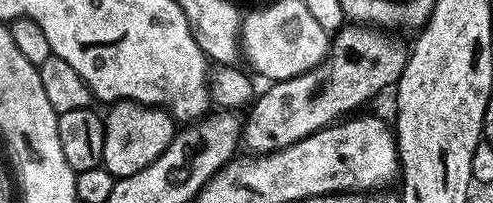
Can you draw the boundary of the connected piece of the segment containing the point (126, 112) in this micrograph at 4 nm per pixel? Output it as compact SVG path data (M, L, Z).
M115 101L104 114L105 138L101 165L114 179L135 175L153 163L168 150L175 134L173 116L155 105L144 105L138 101Z

